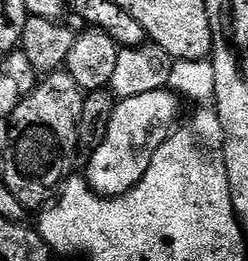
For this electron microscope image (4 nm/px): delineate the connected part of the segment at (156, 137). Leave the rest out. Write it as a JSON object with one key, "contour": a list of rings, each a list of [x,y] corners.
{"contour":[[[171,89],[119,99],[106,122],[97,148],[87,159],[86,179],[92,191],[106,198],[128,193],[145,176],[165,135],[176,123],[181,101]]]}

